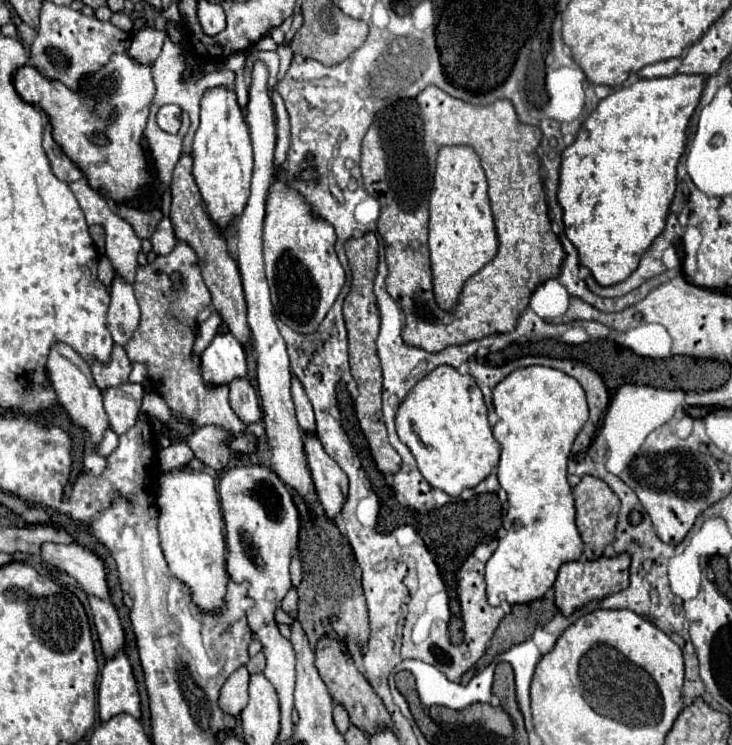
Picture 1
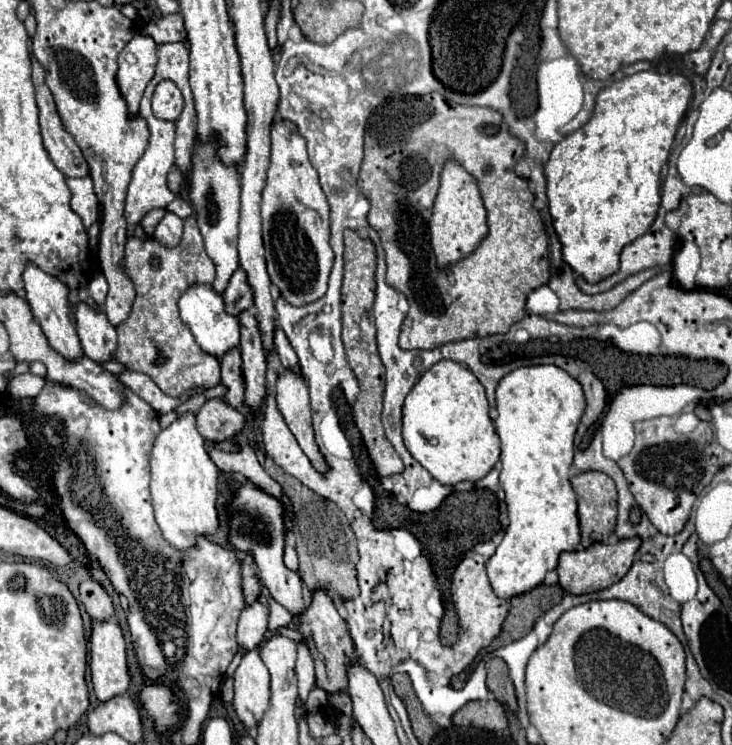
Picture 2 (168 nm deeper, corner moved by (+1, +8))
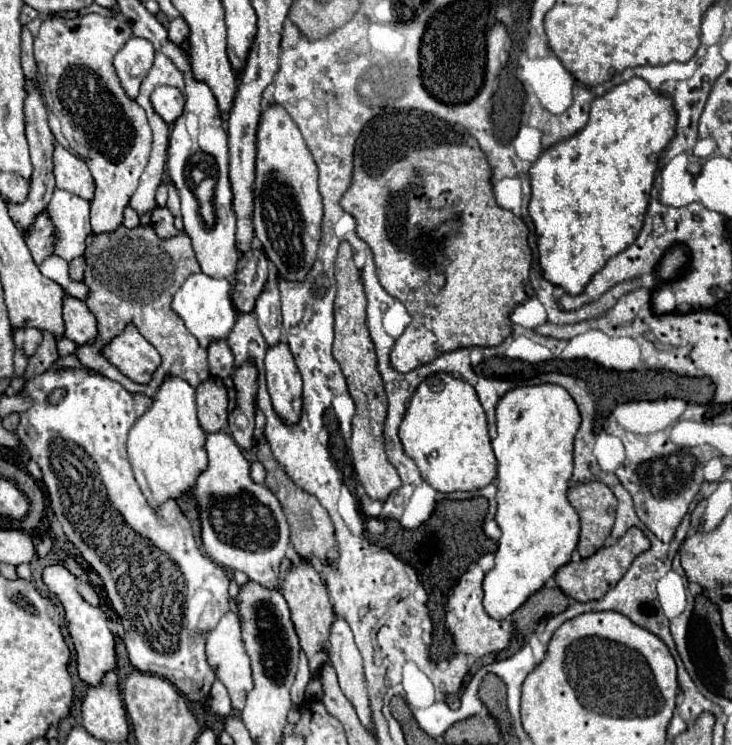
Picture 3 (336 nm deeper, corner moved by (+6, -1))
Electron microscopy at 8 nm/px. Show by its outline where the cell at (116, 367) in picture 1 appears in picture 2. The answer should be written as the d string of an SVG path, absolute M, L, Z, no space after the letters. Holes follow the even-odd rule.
M86 303L76 307L76 331L84 349L84 355L96 363L106 363L114 359L114 349L118 347L116 327L112 327L104 313L96 313Z

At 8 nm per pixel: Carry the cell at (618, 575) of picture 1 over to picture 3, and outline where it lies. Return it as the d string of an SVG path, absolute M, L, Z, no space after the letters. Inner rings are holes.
M629 528L625 532L623 538L619 538L615 544L611 546L605 546L601 550L597 550L591 558L585 558L581 562L569 562L565 566L561 566L555 574L555 582L557 586L569 596L569 598L575 598L577 602L589 602L589 600L599 600L603 598L609 588L613 588L621 578L623 574L629 570L631 562L643 554L645 550L649 550L651 542L649 538L639 530L639 528Z

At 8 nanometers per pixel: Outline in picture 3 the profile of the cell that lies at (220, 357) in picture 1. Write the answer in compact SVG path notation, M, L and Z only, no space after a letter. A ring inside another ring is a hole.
M203 272L191 274L185 284L179 288L179 292L173 296L173 310L183 318L185 328L199 340L203 348L209 346L213 340L223 340L229 336L233 324L235 324L235 308L233 308L233 280L227 278L211 278Z

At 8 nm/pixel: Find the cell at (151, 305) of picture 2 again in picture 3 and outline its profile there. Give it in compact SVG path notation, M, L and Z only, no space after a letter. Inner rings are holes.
M123 224L105 234L89 234L85 256L85 276L83 284L89 288L89 296L85 298L87 308L97 318L97 338L91 344L77 348L77 358L83 366L117 380L129 392L141 392L153 396L157 386L163 380L163 374L179 376L187 380L191 386L205 382L209 374L207 366L207 350L199 346L197 338L185 330L185 324L171 310L173 294L181 288L181 282L189 274L199 272L199 262L195 258L195 250L191 246L191 238L181 232L171 238L159 238L151 226L125 228ZM127 324L135 324L147 340L159 350L161 366L153 372L149 384L135 384L127 376L123 376L113 364L109 364L101 354L101 346L105 346L113 336L123 332Z

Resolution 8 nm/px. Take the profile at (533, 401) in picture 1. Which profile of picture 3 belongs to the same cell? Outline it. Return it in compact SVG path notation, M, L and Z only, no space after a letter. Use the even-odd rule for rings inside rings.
M557 384L521 386L509 390L497 404L497 438L493 440L493 451L499 462L495 522L503 534L495 552L495 566L483 580L483 606L495 620L505 620L521 608L531 594L541 590L545 582L571 560L577 548L579 516L567 500L567 490L573 472L573 438L579 424L581 416L577 404L569 392Z

